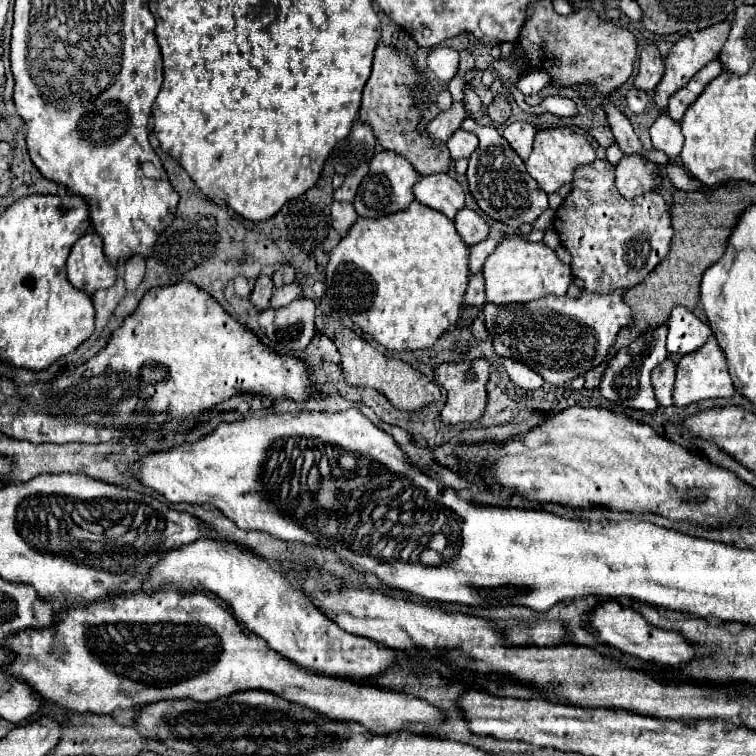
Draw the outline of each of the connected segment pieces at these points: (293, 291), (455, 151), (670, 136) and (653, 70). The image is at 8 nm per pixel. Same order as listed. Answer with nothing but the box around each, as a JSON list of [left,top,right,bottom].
[[271,282,301,308],[447,128,477,160],[651,114,683,158],[635,44,665,92]]

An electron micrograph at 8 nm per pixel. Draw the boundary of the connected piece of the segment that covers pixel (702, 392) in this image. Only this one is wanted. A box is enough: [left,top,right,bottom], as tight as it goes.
[673,336,735,406]

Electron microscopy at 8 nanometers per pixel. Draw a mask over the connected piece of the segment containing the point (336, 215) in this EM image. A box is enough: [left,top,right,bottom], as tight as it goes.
[331,202,357,236]

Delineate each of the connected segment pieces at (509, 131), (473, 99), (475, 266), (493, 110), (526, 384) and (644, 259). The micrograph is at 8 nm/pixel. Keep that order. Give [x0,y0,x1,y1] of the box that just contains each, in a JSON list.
[[503,122,535,160],[465,84,483,112],[469,238,499,274],[487,96,511,124],[503,360,543,390],[553,160,673,294]]

